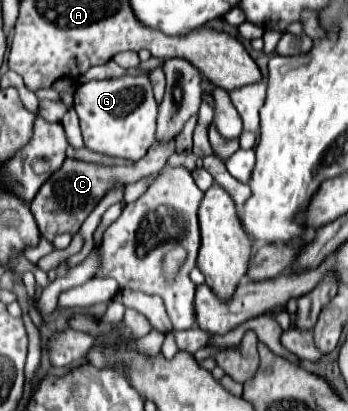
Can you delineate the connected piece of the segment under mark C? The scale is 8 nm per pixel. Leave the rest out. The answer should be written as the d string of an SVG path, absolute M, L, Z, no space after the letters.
M153 144L139 162L133 166L101 166L101 164L91 164L91 162L81 162L81 160L65 160L61 170L53 174L37 192L37 196L31 202L31 212L37 220L37 226L41 234L53 242L57 234L63 232L77 232L85 218L93 212L93 208L99 204L99 200L115 186L115 182L125 184L125 182L137 182L153 172L159 172L165 166L165 160L175 152L175 144Z

